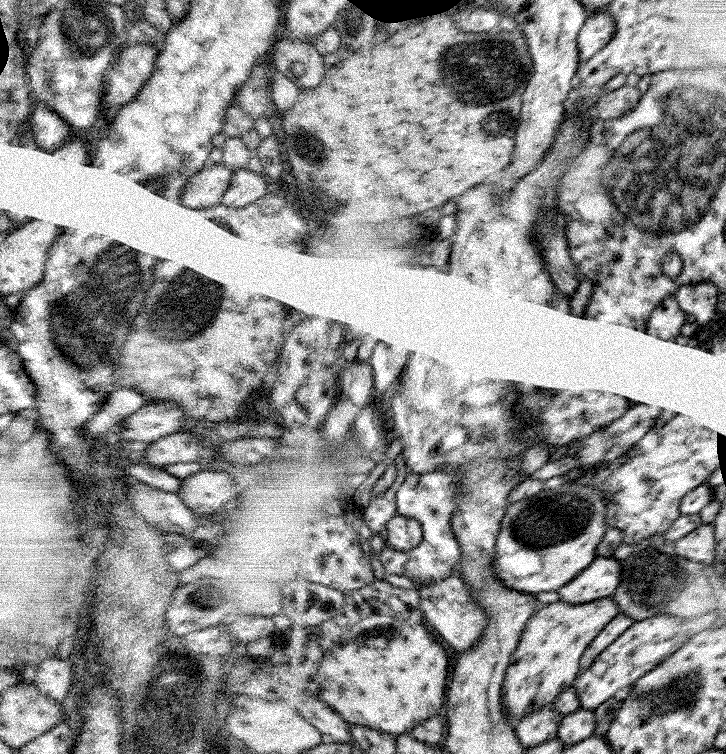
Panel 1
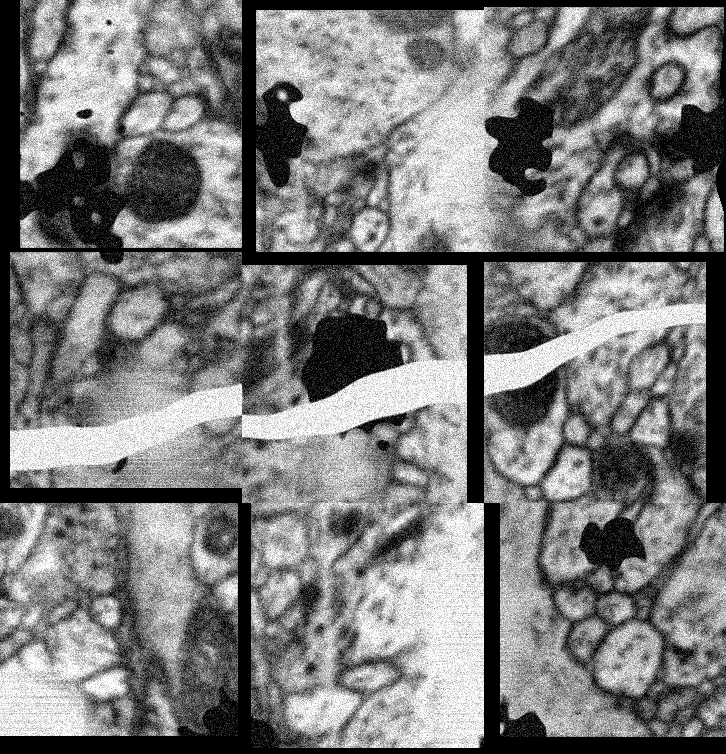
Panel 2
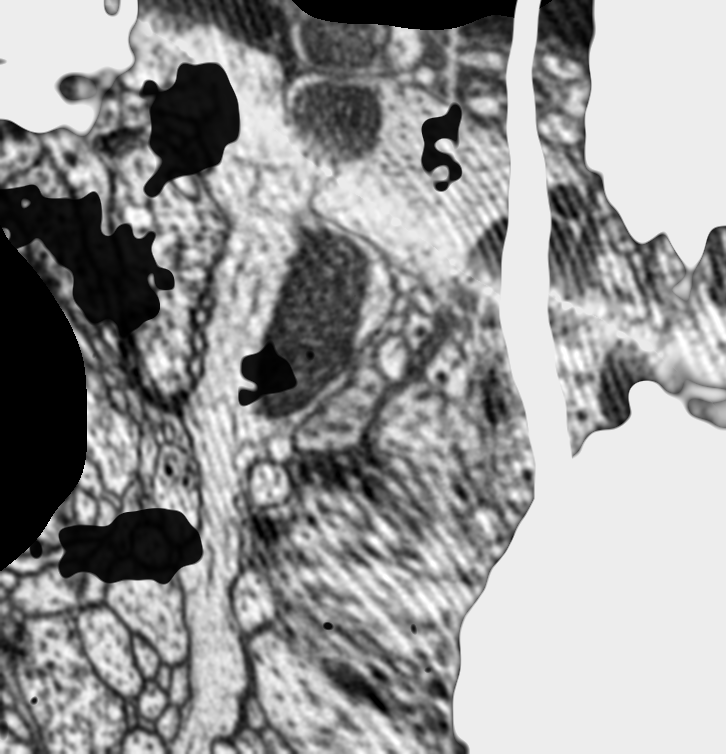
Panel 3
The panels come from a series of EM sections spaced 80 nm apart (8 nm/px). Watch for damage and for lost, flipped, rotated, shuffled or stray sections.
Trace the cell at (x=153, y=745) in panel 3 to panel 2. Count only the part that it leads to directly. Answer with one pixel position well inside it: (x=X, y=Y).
(x=624, y=666)

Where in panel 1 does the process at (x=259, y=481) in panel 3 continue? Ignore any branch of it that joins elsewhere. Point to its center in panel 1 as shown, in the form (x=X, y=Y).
(x=401, y=533)

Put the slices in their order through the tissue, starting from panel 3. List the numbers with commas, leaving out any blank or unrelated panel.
3, 2, 1

